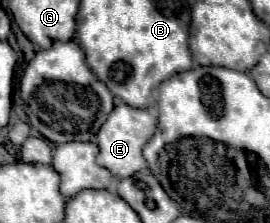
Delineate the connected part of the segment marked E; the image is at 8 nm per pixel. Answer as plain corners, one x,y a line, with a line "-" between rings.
127,104
115,106
113,112
107,116
105,124
101,126
101,130
97,132
97,146
99,146
97,164
107,168
117,178
127,178
127,176
133,176
133,174
145,170
147,162
145,162
141,150
153,136
155,128
157,128
157,118
149,110
131,108

